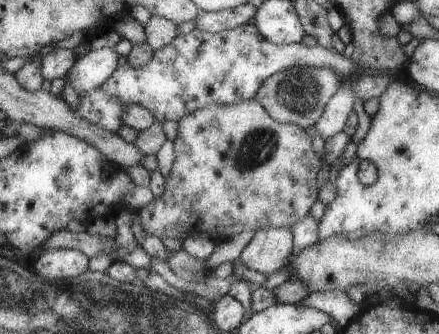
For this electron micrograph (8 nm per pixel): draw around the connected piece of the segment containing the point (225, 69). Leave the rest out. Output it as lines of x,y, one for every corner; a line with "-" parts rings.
243,24
217,33
194,28
187,34
178,33
143,67
133,67
128,62
118,65
105,83
81,97
79,107
73,111
89,123
116,134
124,125
125,111
133,105
145,107
157,122
178,122
201,107
236,104
251,99
259,93
265,79
295,66
329,67
346,79
356,76
356,71
359,71
359,65
352,58
347,59
335,48
325,49
317,44
307,47
300,42
274,44
267,41
255,25

